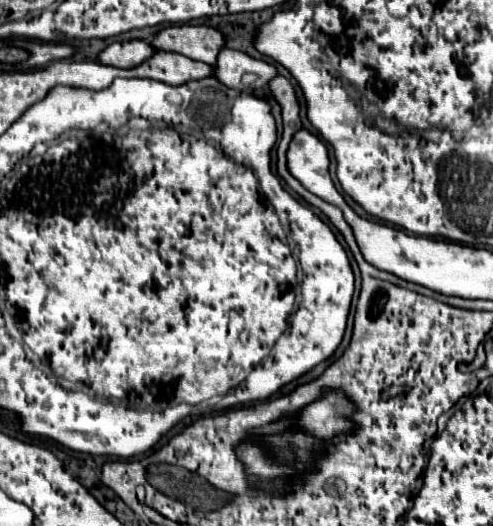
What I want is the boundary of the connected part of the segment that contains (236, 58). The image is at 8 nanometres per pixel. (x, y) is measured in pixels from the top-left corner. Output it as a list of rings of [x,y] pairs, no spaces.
[[[224,48],[224,52],[220,52],[218,56],[218,80],[222,84],[226,84],[228,88],[240,88],[244,90],[246,86],[242,86],[242,74],[246,72],[254,72],[260,76],[260,80],[256,80],[250,90],[254,88],[262,88],[266,86],[272,78],[278,76],[276,72],[276,66],[264,62],[264,60],[258,60],[258,58],[252,58],[240,50],[230,50],[230,48]]]

